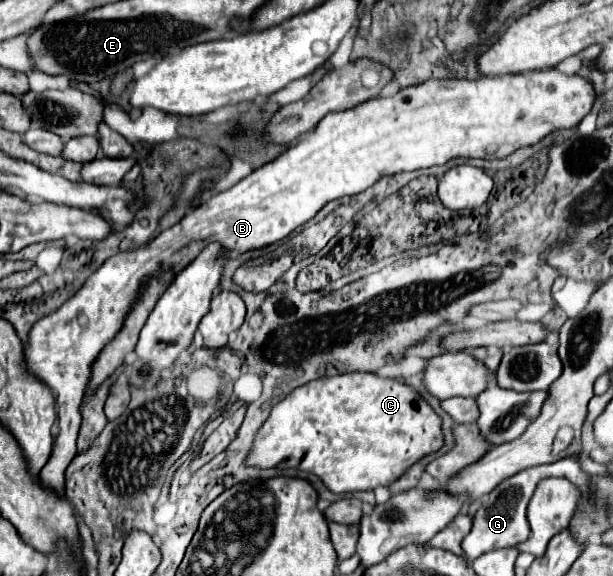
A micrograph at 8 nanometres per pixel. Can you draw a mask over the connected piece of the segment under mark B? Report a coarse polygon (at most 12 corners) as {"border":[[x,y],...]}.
{"border":[[580,75],[430,79],[328,113],[298,145],[118,253],[36,321],[64,495],[90,365],[140,281],[232,257],[328,201],[576,127]]}

